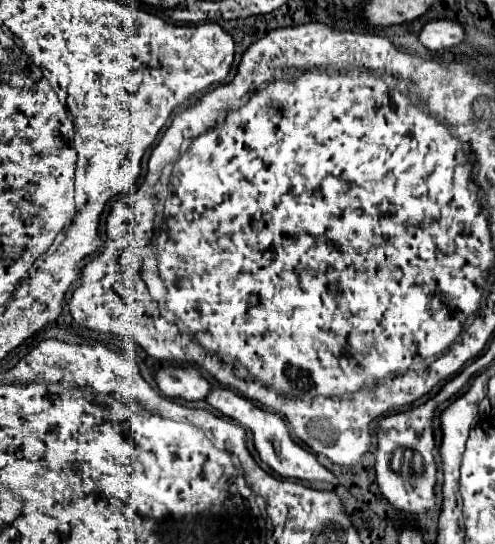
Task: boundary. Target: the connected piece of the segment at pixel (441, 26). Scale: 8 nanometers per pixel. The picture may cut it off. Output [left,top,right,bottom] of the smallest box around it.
[418,19,464,51]

